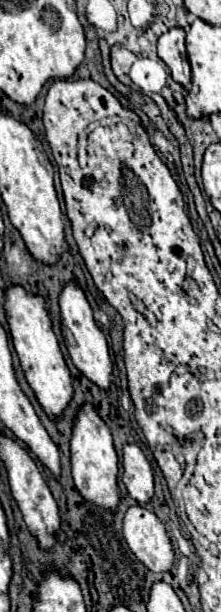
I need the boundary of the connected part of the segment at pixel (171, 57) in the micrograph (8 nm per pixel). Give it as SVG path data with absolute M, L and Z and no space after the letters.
M183 28L167 30L157 42L157 52L159 52L159 58L169 66L173 80L189 88L191 68L185 52L185 30Z

